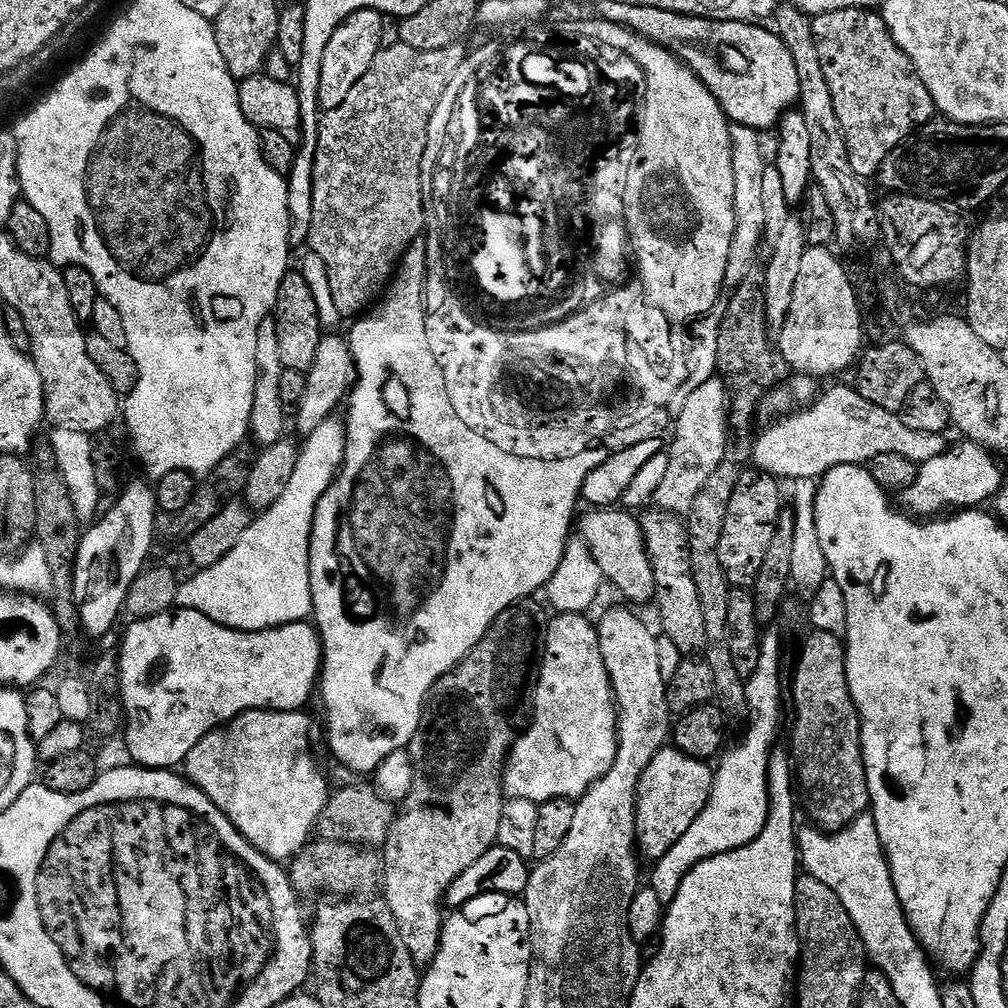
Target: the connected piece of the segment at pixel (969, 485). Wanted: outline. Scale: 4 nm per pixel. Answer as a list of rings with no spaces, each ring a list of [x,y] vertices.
[[[964,440],[953,448],[952,445],[945,447],[944,451],[927,457],[919,465],[916,481],[908,487],[906,496],[925,516],[940,514],[945,510],[972,508],[981,505],[978,503],[982,500],[991,501],[1006,483],[1006,476],[1000,469],[999,462],[992,457],[995,455],[983,443],[973,440]]]

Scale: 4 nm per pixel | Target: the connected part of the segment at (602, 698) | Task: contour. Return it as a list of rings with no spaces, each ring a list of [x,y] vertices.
[[[566,612],[557,615],[548,627],[548,649],[536,687],[534,715],[513,744],[510,753],[511,775],[513,772],[518,779],[525,780],[532,787],[531,795],[536,798],[545,796],[546,799],[552,800],[555,796],[582,797],[612,769],[616,757],[622,751],[622,736],[621,740],[619,736],[620,716],[616,713],[612,676],[608,673],[604,648],[600,645],[602,636],[597,625],[595,628],[587,618],[587,615],[579,612]]]

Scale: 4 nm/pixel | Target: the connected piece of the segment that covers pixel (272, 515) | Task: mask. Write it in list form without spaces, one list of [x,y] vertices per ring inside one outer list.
[[[327,420],[311,429],[312,434],[302,446],[294,477],[281,491],[281,497],[262,516],[251,521],[250,527],[244,531],[243,542],[234,546],[226,558],[214,562],[214,566],[199,569],[189,584],[187,581],[186,596],[192,599],[189,601],[193,605],[252,630],[276,628],[280,624],[299,624],[307,621],[308,615],[313,615],[309,552],[315,512],[322,497],[335,485],[335,477],[344,462],[348,446],[345,428],[335,426],[333,422]]]

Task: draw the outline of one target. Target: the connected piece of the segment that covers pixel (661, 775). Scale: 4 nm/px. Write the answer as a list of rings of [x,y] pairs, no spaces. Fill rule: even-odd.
[[[662,748],[647,761],[644,775],[640,778],[636,814],[638,844],[643,855],[645,852],[652,862],[663,858],[674,846],[674,842],[678,842],[678,838],[682,838],[682,834],[686,834],[686,830],[694,826],[712,796],[714,783],[713,769],[708,769],[702,761],[695,760],[700,758],[695,755],[687,756],[676,748]]]

